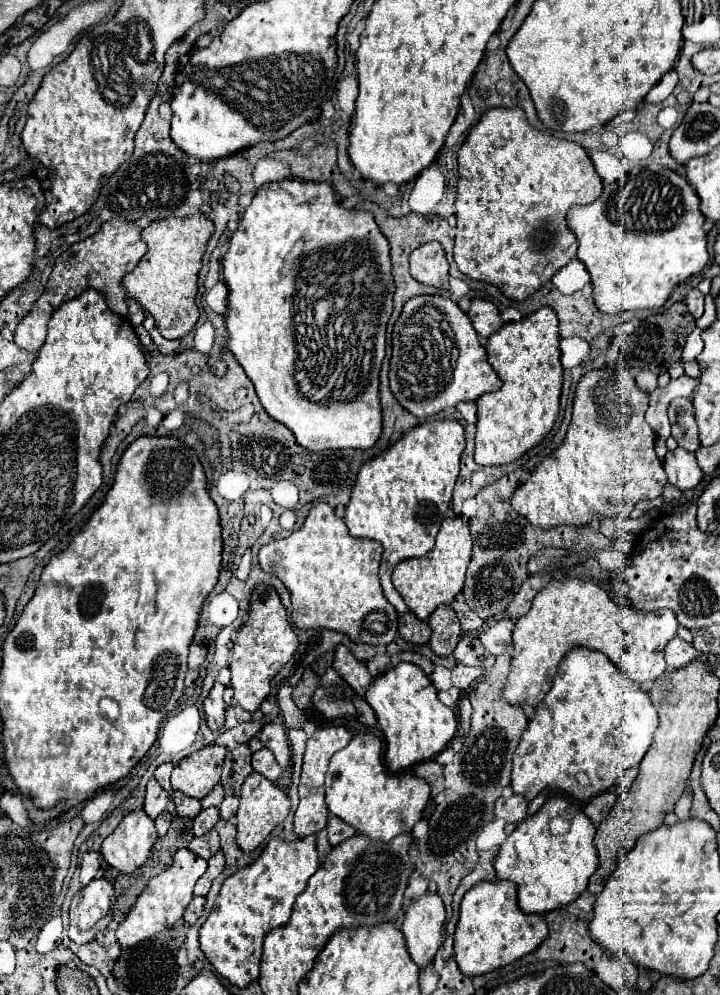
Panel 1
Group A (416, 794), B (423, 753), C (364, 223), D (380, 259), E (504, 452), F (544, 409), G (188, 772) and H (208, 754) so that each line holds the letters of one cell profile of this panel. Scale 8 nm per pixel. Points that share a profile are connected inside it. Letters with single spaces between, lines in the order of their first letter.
A
B
C D
E F
G H

